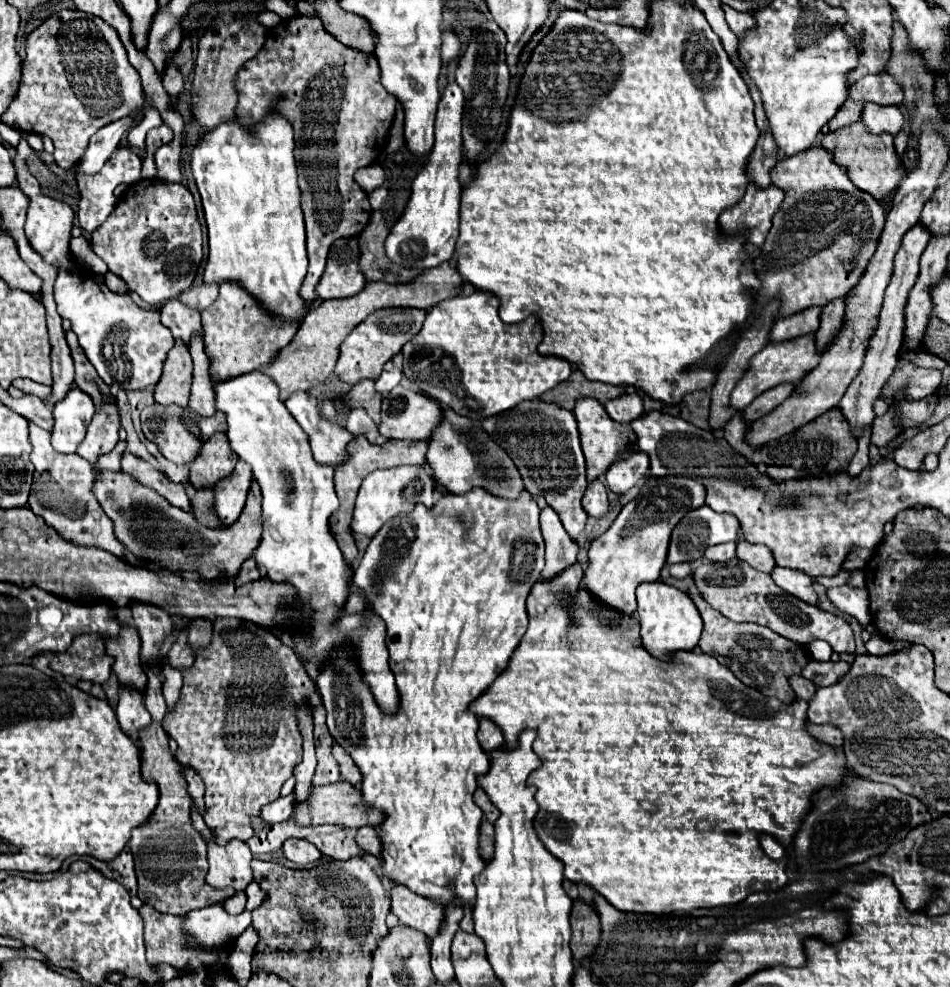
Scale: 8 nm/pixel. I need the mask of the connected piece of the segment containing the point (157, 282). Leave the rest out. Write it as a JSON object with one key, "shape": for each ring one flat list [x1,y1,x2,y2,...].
{"shape":[[141,179,129,185,125,197,119,199,115,211,107,217,107,221,101,227,93,231,91,245,93,245,93,251,107,263,109,271,119,275,127,283,127,287,135,291,145,303,157,305,161,301,177,299,183,291,191,287,203,257,201,225,197,219,193,195,189,193,187,187,179,183]]}

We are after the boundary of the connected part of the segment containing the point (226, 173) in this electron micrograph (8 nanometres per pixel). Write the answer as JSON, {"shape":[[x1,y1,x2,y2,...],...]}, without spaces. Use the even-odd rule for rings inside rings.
{"shape":[[269,115,253,131,245,131,237,121,221,123,217,129,203,135,201,145,191,153,191,171,203,199,209,229,209,259,203,273,205,283,235,281,265,311,269,311,269,315,287,321,299,321,311,309,311,303,299,293,307,275,307,249,293,147,295,141,289,121]]}

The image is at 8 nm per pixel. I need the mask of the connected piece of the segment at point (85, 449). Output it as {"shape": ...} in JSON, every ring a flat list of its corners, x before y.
{"shape":[[105,397,105,405,101,405,101,409,97,409,97,413,93,415,93,421,77,453,85,457,91,465,95,465,95,459,99,455,109,453,117,445,119,427,121,427,119,409,111,397]]}

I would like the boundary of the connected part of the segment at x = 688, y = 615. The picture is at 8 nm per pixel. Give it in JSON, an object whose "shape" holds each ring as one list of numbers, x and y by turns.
{"shape":[[653,581,637,587,637,605,641,621,641,639,651,655,665,659,665,655,671,651,677,649,691,651,697,645,703,631,703,621,687,593,681,593,677,587,667,585,663,581]]}

